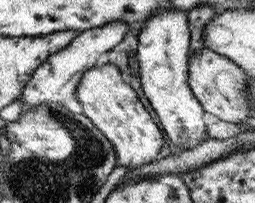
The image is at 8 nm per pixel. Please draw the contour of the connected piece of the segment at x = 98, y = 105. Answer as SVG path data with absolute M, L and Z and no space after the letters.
M107 60L85 70L76 89L83 115L98 126L114 146L118 164L139 167L159 160L159 151L166 139L161 135L157 123L145 109L136 91L123 78L122 70Z

